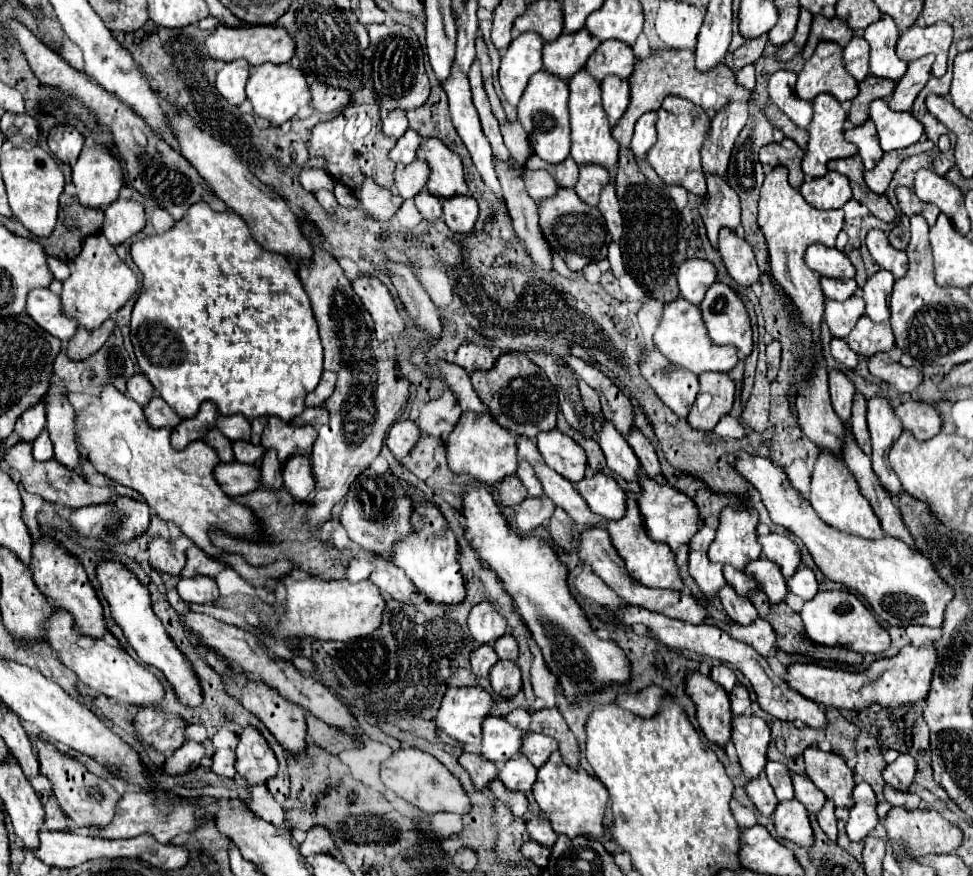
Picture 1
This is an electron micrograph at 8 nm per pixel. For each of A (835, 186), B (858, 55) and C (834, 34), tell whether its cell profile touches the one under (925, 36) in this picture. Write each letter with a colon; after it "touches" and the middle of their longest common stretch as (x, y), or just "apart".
A: apart
B: apart
C: apart

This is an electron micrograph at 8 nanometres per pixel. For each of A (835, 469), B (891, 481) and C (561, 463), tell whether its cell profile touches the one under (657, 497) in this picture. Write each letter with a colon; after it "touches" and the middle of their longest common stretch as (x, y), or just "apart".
A: apart
B: apart
C: apart

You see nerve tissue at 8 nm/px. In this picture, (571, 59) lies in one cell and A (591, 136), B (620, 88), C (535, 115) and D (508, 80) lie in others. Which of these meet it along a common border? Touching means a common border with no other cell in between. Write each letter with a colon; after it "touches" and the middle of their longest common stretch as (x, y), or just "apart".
A: touches (575, 73)
B: apart
C: touches (554, 74)
D: touches (541, 56)

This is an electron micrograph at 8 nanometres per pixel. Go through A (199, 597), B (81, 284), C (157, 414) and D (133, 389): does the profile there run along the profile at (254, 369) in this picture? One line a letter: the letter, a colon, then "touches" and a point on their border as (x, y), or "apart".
A: apart
B: touches (138, 288)
C: touches (169, 405)
D: touches (149, 381)

